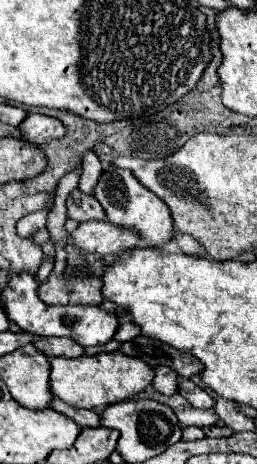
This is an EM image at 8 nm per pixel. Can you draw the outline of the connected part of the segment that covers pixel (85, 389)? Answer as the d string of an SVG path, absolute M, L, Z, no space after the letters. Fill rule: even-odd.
M105 352L79 358L51 358L51 388L57 398L75 408L105 408L113 402L125 402L141 394L153 382L155 370L143 360L123 356L121 352Z

